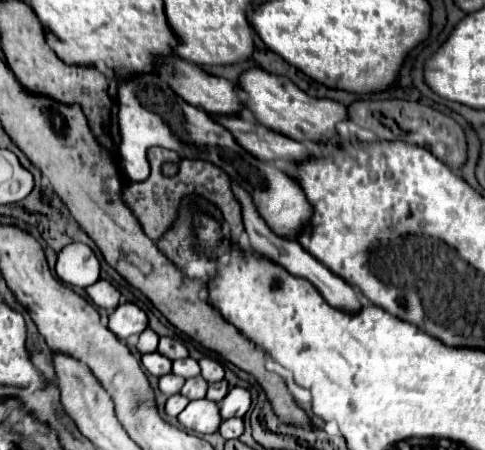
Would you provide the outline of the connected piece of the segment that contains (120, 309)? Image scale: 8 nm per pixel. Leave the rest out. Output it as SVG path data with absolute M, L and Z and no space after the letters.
M122 303L122 305L118 305L116 311L110 315L110 321L108 321L108 329L118 339L126 339L130 335L138 335L146 327L148 327L148 317L134 303Z

